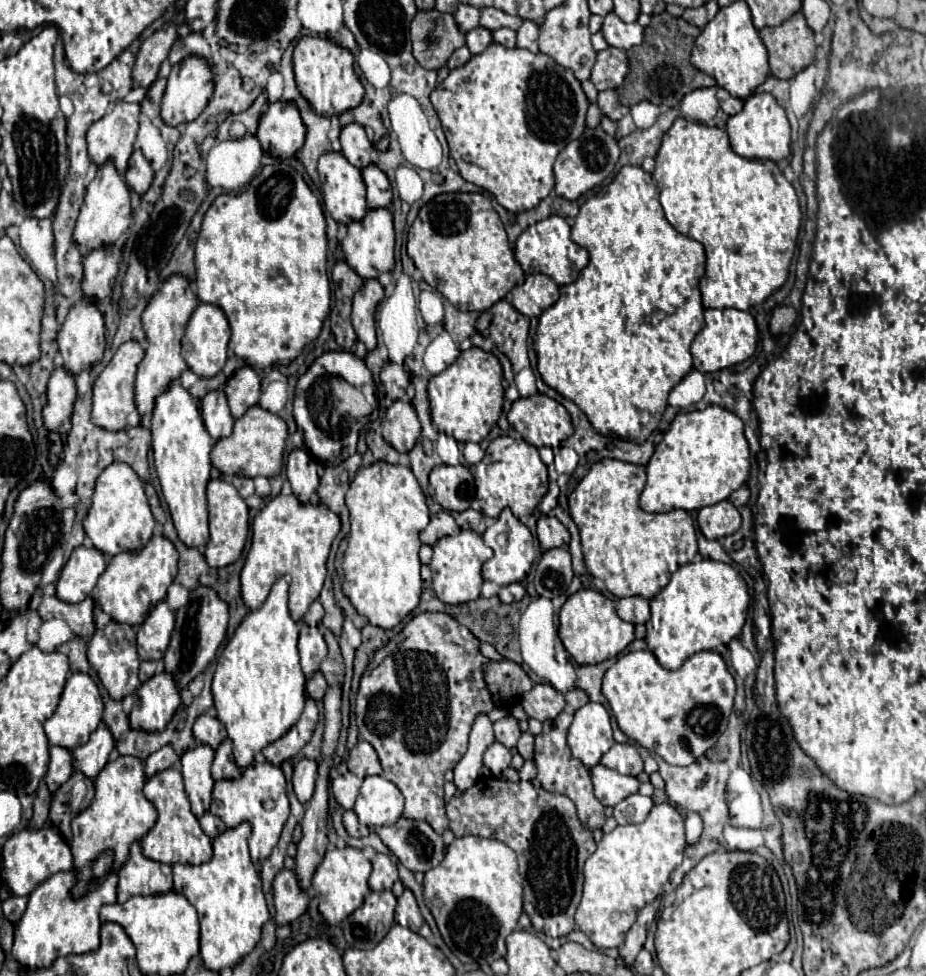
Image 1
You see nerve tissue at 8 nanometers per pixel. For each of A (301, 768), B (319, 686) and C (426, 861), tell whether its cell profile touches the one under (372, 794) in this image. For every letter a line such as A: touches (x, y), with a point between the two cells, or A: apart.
A: apart
B: apart
C: touches (388, 825)

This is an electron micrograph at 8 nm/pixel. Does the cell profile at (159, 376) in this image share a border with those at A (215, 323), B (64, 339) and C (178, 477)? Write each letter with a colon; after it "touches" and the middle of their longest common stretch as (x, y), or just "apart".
A: touches (183, 336)
B: apart
C: touches (161, 394)

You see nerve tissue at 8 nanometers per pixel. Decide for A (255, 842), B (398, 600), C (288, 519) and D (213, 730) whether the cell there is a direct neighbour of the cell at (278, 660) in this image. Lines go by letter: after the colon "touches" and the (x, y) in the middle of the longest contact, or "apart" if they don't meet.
A: touches (249, 765)
B: apart
C: touches (287, 599)
D: touches (222, 724)

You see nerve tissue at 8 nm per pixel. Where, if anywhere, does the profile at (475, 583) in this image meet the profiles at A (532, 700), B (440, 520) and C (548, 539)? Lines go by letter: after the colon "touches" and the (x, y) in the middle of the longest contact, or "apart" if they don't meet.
A: apart
B: touches (446, 536)
C: apart

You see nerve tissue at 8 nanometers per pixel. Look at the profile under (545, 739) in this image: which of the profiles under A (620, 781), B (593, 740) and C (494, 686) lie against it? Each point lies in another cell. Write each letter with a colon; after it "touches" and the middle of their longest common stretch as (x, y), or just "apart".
A: touches (593, 790)
B: touches (566, 739)
C: apart

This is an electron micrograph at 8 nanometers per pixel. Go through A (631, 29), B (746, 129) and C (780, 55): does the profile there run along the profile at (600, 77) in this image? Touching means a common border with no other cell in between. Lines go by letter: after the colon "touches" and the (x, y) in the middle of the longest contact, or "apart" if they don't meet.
A: touches (618, 48)
B: apart
C: apart

